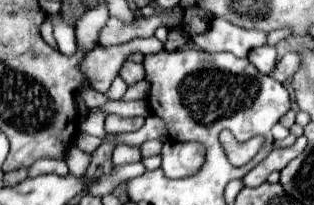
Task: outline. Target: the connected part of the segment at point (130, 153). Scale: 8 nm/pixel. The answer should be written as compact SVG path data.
M117 146L115 152L113 152L113 168L117 166L123 166L123 164L131 164L131 162L139 162L143 156L141 156L141 150L139 148L133 148L133 146Z

